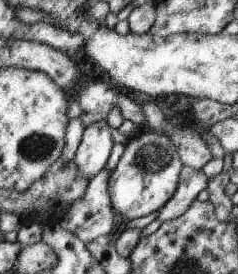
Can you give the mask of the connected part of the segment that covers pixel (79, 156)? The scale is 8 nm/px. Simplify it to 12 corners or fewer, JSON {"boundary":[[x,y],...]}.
{"boundary":[[106,121],[83,129],[73,162],[86,181],[106,165],[113,145]]}

